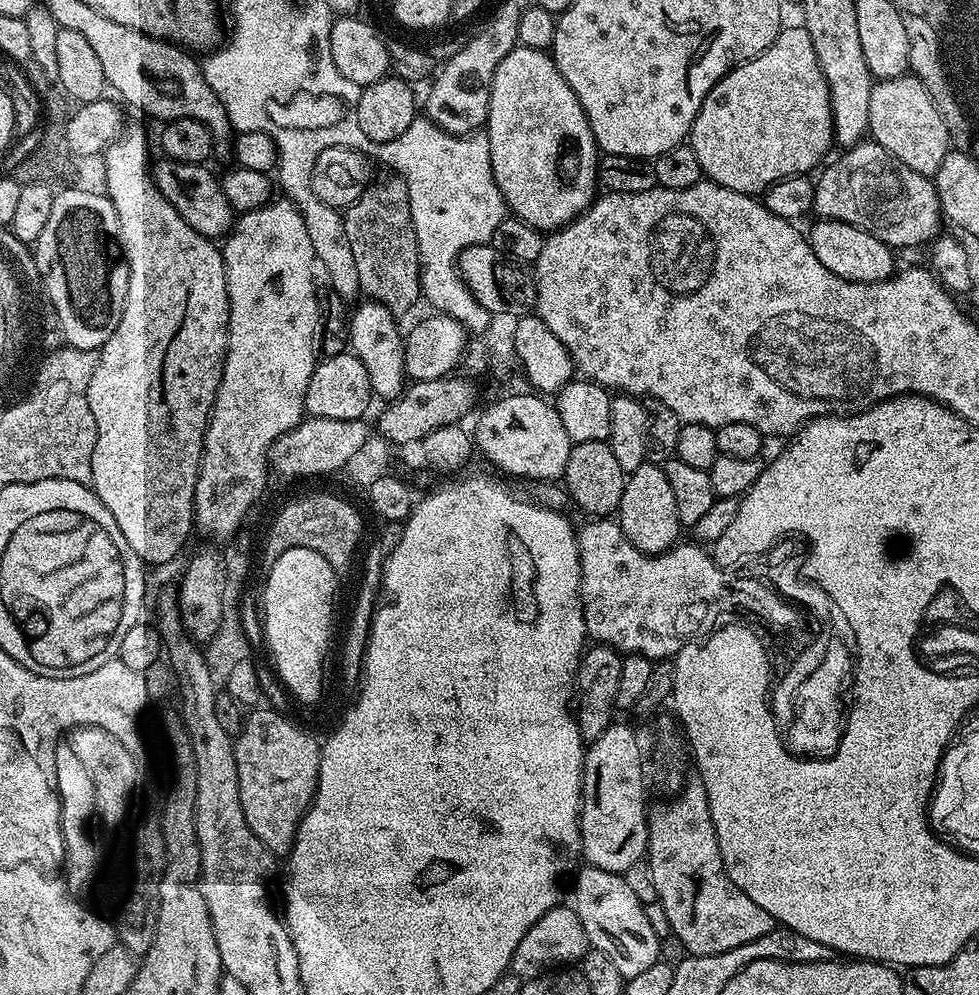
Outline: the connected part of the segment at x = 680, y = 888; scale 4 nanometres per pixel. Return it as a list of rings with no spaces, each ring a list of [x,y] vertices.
[[[698,778],[692,781],[677,794],[673,800],[654,807],[648,814],[648,850],[646,859],[650,866],[650,878],[654,878],[656,899],[666,910],[666,918],[670,918],[672,935],[682,942],[685,953],[701,956],[702,954],[722,954],[734,950],[738,946],[746,946],[746,942],[754,942],[762,938],[762,934],[770,934],[777,922],[758,902],[750,902],[724,869],[722,854],[718,850],[718,838],[714,830],[714,822],[710,818],[708,799],[704,784]]]

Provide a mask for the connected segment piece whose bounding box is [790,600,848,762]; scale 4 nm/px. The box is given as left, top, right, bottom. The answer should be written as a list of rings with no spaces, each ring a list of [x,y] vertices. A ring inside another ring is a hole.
[[[832,600],[832,634],[826,638],[826,662],[822,664],[822,668],[808,680],[808,682],[800,682],[804,684],[804,688],[800,692],[800,700],[798,704],[792,706],[792,710],[796,710],[798,722],[792,730],[792,740],[796,746],[790,746],[790,758],[798,758],[800,754],[806,756],[810,762],[812,760],[822,760],[828,756],[836,756],[840,749],[844,748],[844,742],[836,740],[838,734],[838,716],[836,716],[836,690],[842,684],[842,676],[846,676],[848,670],[848,656],[846,650],[842,646],[838,646],[840,640],[840,626],[844,626],[844,609],[838,606]]]

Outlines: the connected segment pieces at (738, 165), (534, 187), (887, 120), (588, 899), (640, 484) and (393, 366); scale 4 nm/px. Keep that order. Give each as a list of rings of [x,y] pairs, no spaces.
[[[802,26],[796,28],[781,27],[780,33],[774,38],[774,42],[762,54],[758,54],[753,60],[738,65],[732,71],[727,72],[720,81],[706,94],[702,102],[699,114],[694,118],[690,133],[690,147],[694,154],[698,154],[701,173],[714,184],[721,184],[724,188],[734,190],[738,194],[759,197],[768,191],[768,187],[779,180],[785,180],[788,176],[799,176],[811,173],[811,168],[828,152],[828,147],[833,147],[832,134],[832,103],[830,102],[830,90],[822,70],[818,66],[818,58],[814,54],[814,42],[810,42],[810,34]]]
[[[518,46],[510,54],[506,54],[506,58],[502,58],[502,62],[498,62],[498,66],[494,70],[492,89],[490,90],[490,106],[488,107],[486,135],[490,142],[490,166],[494,170],[494,182],[498,182],[498,190],[502,194],[507,211],[511,213],[515,219],[526,222],[535,228],[539,228],[540,231],[545,234],[551,234],[555,232],[557,228],[563,228],[564,225],[569,224],[569,222],[576,219],[576,217],[581,216],[597,199],[598,149],[596,139],[590,130],[590,122],[586,118],[586,114],[582,110],[582,106],[578,102],[574,90],[570,90],[566,78],[562,78],[558,66],[552,61],[551,55],[549,55],[547,51],[538,48],[521,48]]]
[[[914,74],[895,76],[873,83],[870,94],[868,132],[871,139],[898,158],[910,170],[929,178],[935,177],[942,158],[950,151],[946,122],[934,106],[926,86]]]
[[[591,866],[582,868],[575,873],[576,889],[572,892],[571,903],[581,919],[591,947],[606,954],[606,958],[610,958],[610,962],[614,962],[626,978],[642,974],[642,970],[650,970],[650,966],[660,960],[660,939],[646,919],[645,904],[638,902],[621,873]]]
[[[646,462],[625,479],[618,523],[628,541],[647,556],[666,552],[681,539],[682,525],[678,518],[678,506],[674,506],[674,493],[670,491],[670,482],[666,482],[666,474],[661,465]]]
[[[361,299],[351,309],[348,317],[348,342],[352,355],[366,366],[366,374],[370,374],[372,391],[384,402],[391,402],[404,391],[406,377],[404,375],[404,336],[402,328],[396,325],[397,317],[386,306],[377,300]]]

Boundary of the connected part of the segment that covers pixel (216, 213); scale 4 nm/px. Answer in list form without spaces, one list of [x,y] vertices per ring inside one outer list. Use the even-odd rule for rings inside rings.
[[[160,158],[151,169],[156,188],[168,199],[170,206],[178,210],[178,214],[198,234],[209,238],[223,237],[234,223],[234,213],[230,202],[226,202],[226,194],[220,188],[217,173],[212,173],[204,164],[183,164],[177,160]]]

